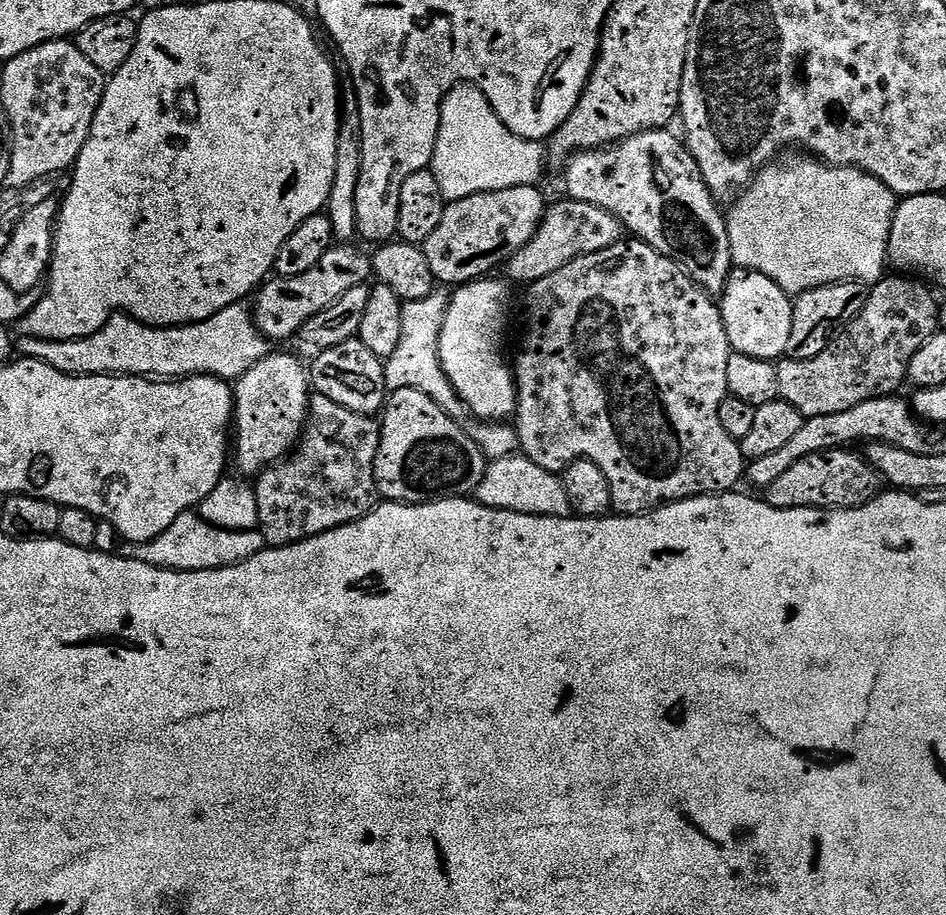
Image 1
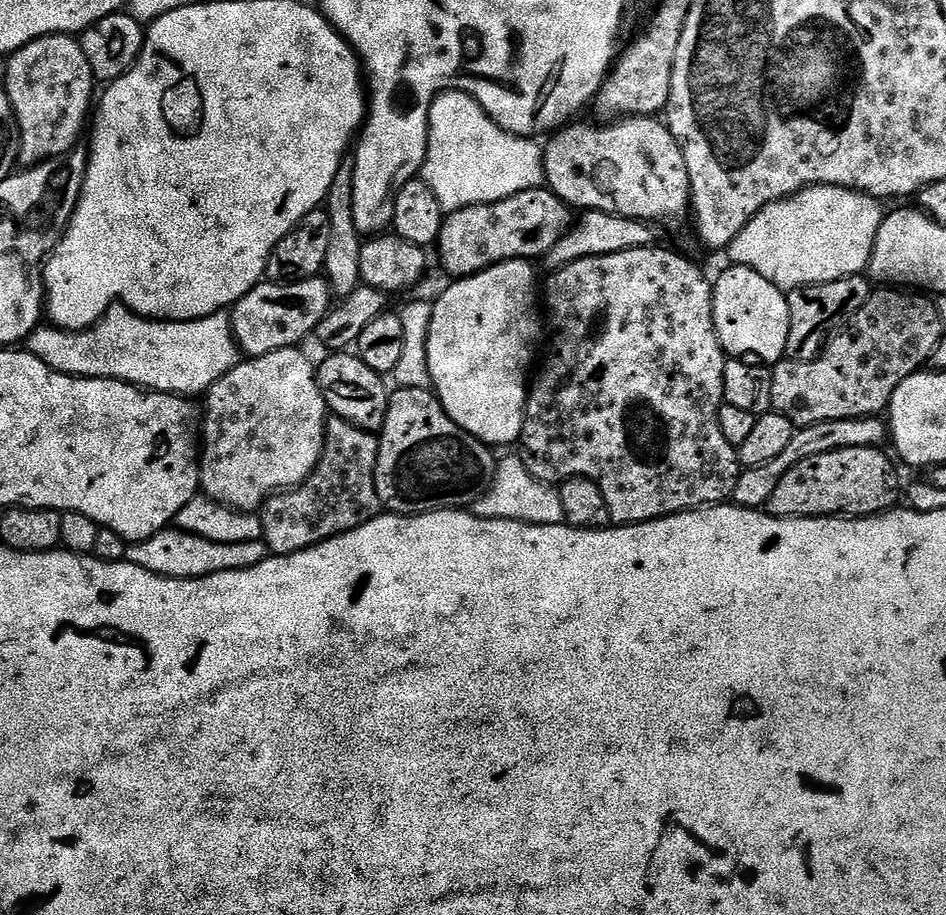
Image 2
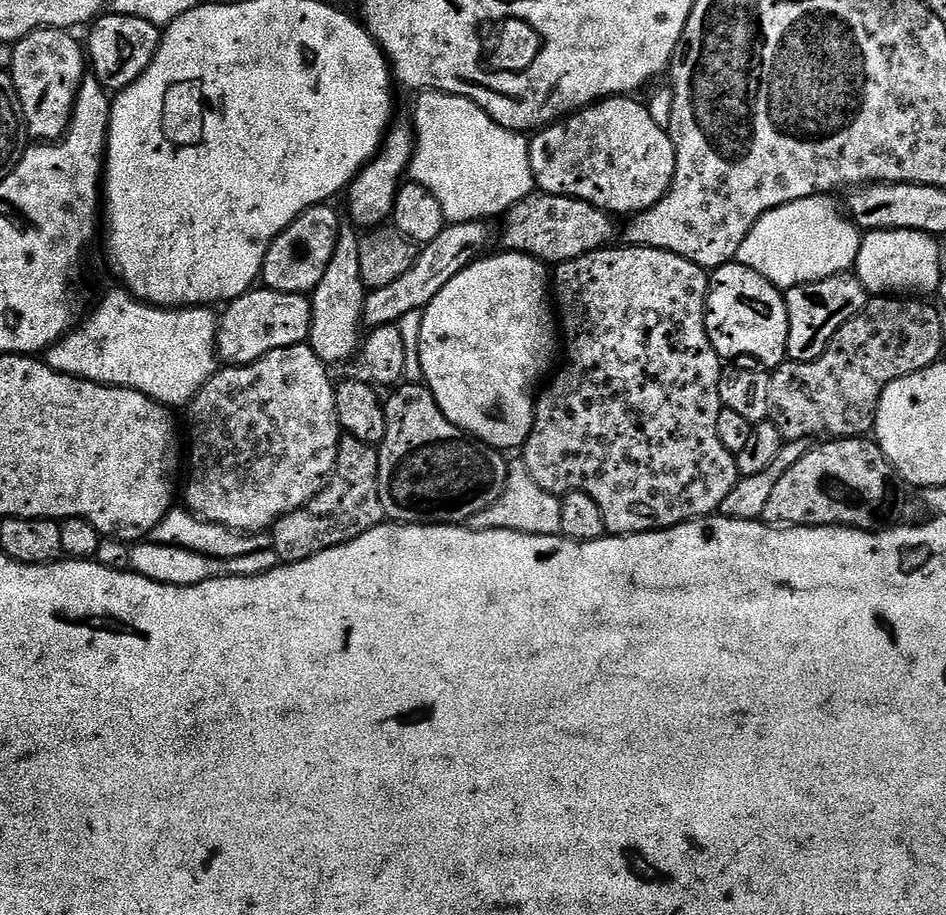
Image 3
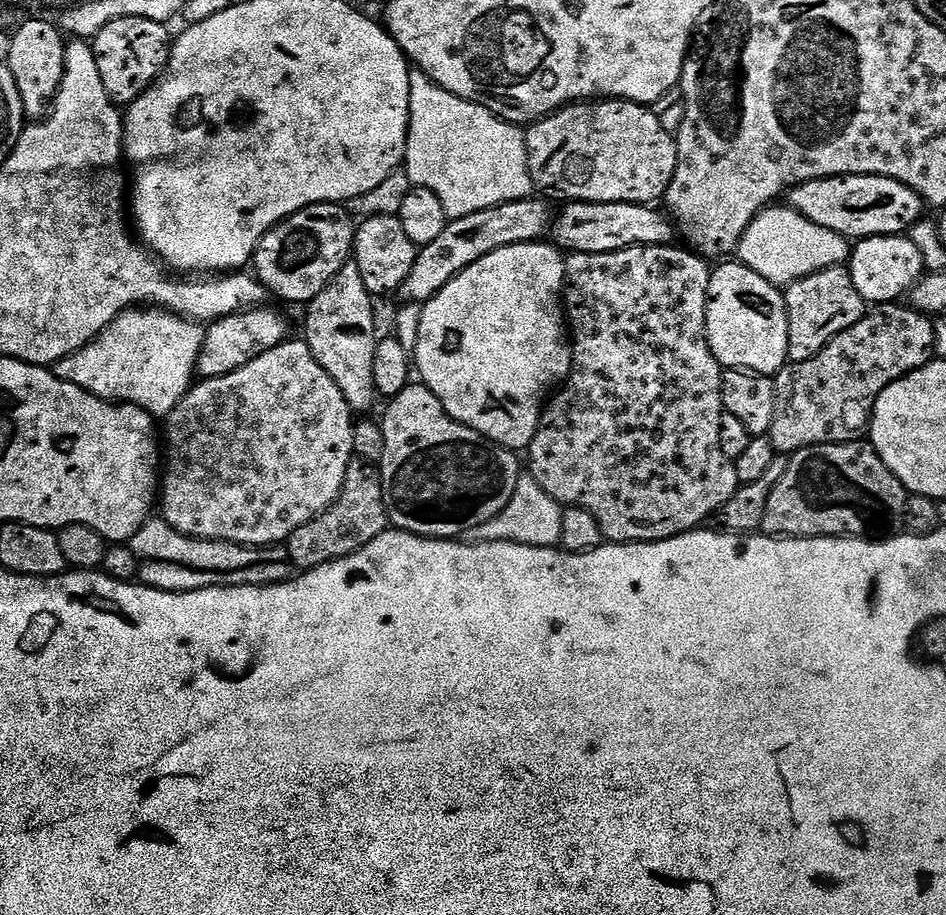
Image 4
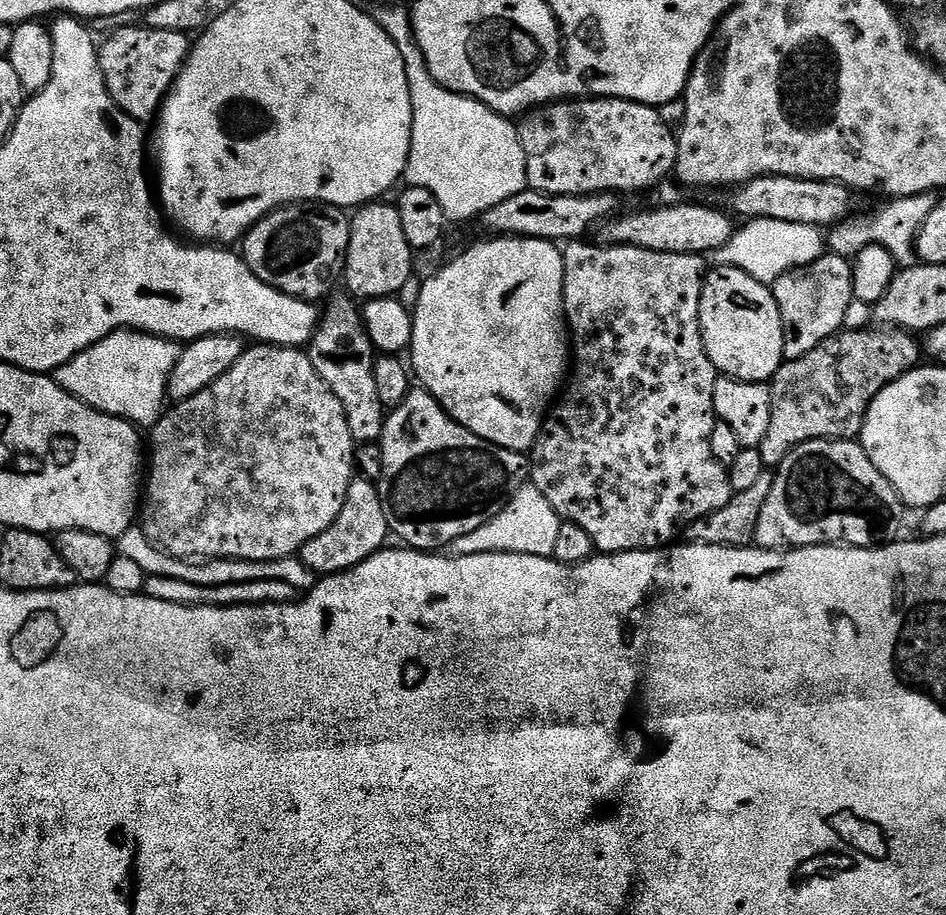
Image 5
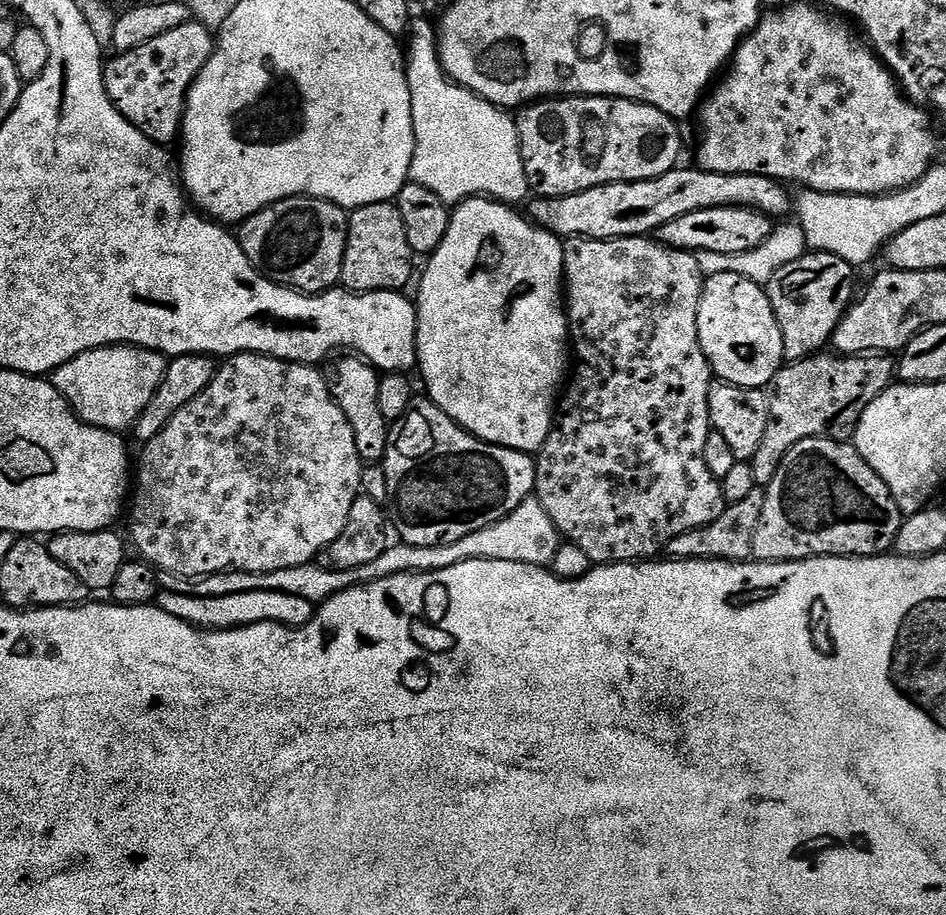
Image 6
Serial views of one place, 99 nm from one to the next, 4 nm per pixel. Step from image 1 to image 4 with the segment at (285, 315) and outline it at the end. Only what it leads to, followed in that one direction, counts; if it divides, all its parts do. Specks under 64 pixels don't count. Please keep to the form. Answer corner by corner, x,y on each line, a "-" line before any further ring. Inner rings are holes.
268,307
245,308
243,312
235,312
221,320
211,321
205,327
204,341
196,362
196,371
203,379
222,378
246,366
246,362
254,362
254,358
266,354
266,350
274,350
274,346
289,339
287,318

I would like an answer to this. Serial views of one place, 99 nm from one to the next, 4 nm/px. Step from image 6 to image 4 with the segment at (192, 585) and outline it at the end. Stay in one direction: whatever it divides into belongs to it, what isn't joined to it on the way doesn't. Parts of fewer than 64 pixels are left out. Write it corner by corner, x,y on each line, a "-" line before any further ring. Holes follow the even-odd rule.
521,474
518,478
518,486
514,486
514,494
510,497
510,502
506,502
506,506
502,506
502,510
498,514
494,514
494,518
490,518
490,522
482,522
482,526
474,526
474,530
466,533
466,540
470,544
514,542
515,544
538,546
539,548
554,548
559,545
562,538
563,513
562,505
554,498
550,498
550,494
546,494
546,490
542,490
542,486
538,486
538,482
534,482
532,476
-
162,518
148,519
140,527
138,534
134,534
134,538
128,541
127,546
141,562
145,560
174,562
190,570
217,572
218,574
230,574
234,570
250,570
250,566
259,564
282,564
286,560
286,552
283,547
251,548
234,542
190,538
186,534
178,534
178,530
174,530
174,526
170,526

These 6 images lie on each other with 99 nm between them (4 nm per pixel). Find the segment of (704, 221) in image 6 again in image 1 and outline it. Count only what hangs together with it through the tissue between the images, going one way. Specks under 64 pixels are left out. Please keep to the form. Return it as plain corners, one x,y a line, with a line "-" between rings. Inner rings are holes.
537,185
514,186
510,190
494,190
493,192
483,192
474,194
470,198
462,198
445,203
442,222
438,222
438,227
434,229
434,234
426,238
423,250
426,254
426,262
430,262
430,270
434,278
441,285
452,284
451,286
463,286
471,284
473,280
487,277
496,267
507,265
508,259
526,242
534,238
538,226
542,222
546,211
546,199
540,193
541,189

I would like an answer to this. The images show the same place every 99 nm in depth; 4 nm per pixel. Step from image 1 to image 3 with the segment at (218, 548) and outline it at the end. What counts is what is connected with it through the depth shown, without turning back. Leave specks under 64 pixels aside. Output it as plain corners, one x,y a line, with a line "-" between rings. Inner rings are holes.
136,542
131,545
132,553
130,562
131,571
137,572
142,578
150,578
150,582
162,582
166,586
198,586
202,582
210,582
218,578
230,578
231,576
257,576
274,570
281,564
278,554
271,547
266,550
258,550
258,554
245,554
242,558
210,558
206,554
194,554
194,550
182,550
178,546
162,546
151,542

